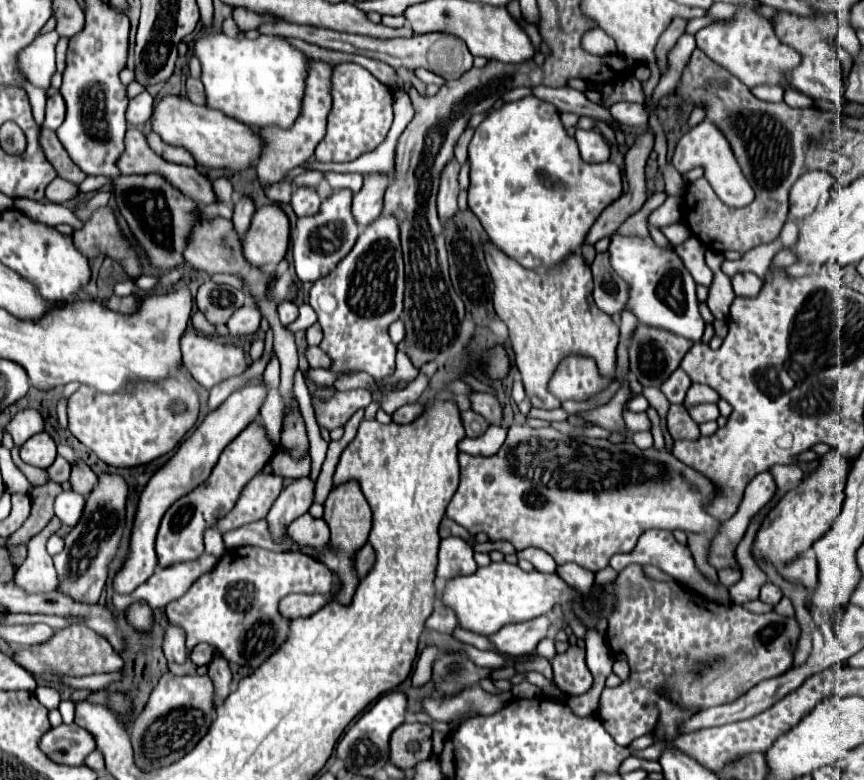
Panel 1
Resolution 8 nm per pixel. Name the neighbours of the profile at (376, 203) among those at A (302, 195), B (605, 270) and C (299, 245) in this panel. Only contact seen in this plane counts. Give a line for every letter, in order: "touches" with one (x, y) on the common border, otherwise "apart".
A: apart
B: apart
C: touches (353, 214)

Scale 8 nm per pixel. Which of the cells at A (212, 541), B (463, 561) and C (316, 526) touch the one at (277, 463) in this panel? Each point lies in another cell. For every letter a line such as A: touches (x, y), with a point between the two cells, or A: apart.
A: apart
B: apart
C: apart

